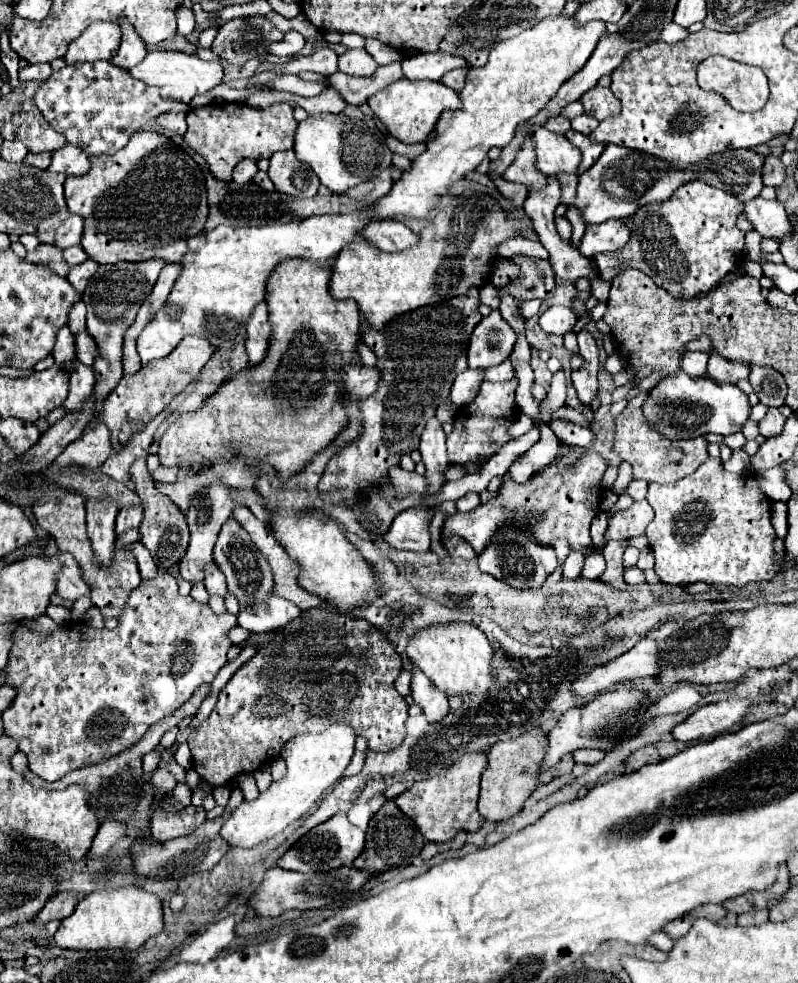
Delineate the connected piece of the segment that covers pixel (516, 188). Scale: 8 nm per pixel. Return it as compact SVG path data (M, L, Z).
M488 172L490 180L496 184L496 188L506 196L510 198L516 206L522 206L526 196L528 196L528 188L526 186L520 186L518 182L506 182L500 174L494 174L494 172Z

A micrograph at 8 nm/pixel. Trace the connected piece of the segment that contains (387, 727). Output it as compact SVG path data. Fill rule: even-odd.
M310 608L310 610L304 610L300 614L300 618L294 618L292 622L288 622L288 626L284 626L282 630L276 632L274 640L268 642L266 646L262 646L256 656L252 660L248 660L230 680L228 684L222 688L220 696L218 696L218 702L216 702L216 708L212 710L212 714L196 728L190 730L188 734L188 744L190 744L190 750L192 750L192 760L194 760L194 770L202 776L202 780L210 782L212 786L224 786L228 784L230 780L234 780L238 774L242 772L254 772L258 770L262 764L270 762L272 758L276 758L284 746L284 742L288 742L290 738L294 738L296 734L300 732L324 732L330 724L334 722L344 722L344 724L350 724L354 728L354 732L358 736L364 736L368 740L368 748L370 750L376 750L376 752L388 752L388 750L394 750L396 746L402 744L404 736L406 736L406 718L408 718L408 704L404 702L404 698L396 692L394 688L394 680L396 676L400 674L402 670L402 660L400 656L396 654L394 646L390 644L390 640L386 638L384 632L380 632L378 628L370 626L366 620L358 620L358 618L350 618L348 614L340 614L336 610L326 610L326 608ZM358 650L358 652L364 652L364 664L358 666L352 652Z

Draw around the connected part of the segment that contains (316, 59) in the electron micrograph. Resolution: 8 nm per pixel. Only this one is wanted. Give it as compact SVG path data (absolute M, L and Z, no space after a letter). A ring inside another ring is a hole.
M320 48L316 50L314 54L310 56L300 56L300 58L294 58L290 62L284 62L284 64L272 64L272 62L262 62L260 64L260 70L274 70L278 74L298 74L302 70L310 70L310 72L318 72L318 74L324 74L324 76L330 76L338 70L336 66L338 62L338 56L334 50L330 48Z

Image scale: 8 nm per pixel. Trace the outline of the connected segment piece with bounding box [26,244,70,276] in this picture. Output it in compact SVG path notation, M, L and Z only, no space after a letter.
M40 244L36 250L26 254L26 262L32 264L46 264L50 266L58 276L66 276L70 266L64 262L64 250L60 250L58 246L44 246Z

